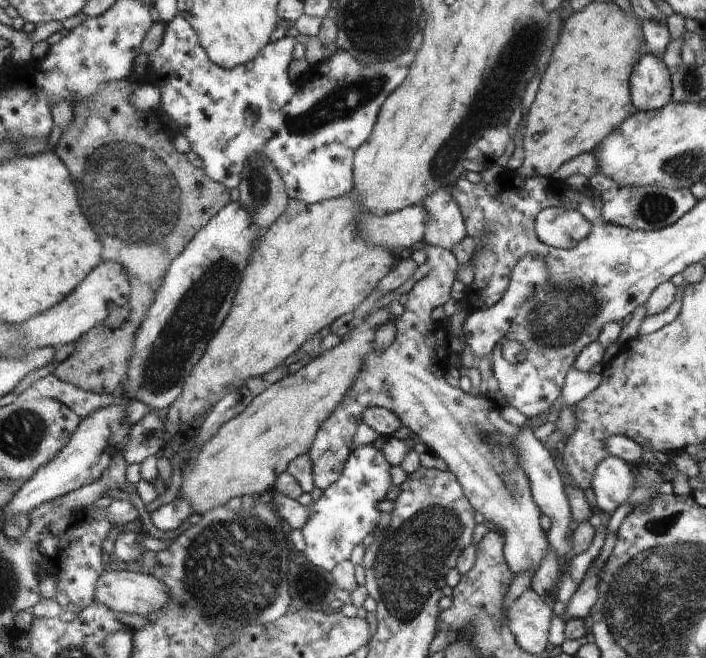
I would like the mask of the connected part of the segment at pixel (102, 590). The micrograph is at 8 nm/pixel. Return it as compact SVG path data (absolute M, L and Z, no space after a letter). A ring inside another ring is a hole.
M111 571L97 587L97 600L122 613L149 616L167 605L169 593L164 583L149 574Z

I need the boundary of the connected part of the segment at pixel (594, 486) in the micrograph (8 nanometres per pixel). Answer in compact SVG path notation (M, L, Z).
M607 456L595 467L594 477L592 478L591 489L594 491L598 508L605 515L605 524L612 515L612 512L631 496L634 489L634 476L628 464L620 458Z

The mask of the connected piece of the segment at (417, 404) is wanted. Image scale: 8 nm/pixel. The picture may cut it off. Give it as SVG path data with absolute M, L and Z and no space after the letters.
M424 243L422 246L423 250L426 254L425 263L430 267L430 271L422 280L416 282L412 290L407 294L408 301L404 302L404 312L400 314L400 316L393 318L393 323L396 325L396 338L394 338L394 342L386 348L386 350L377 349L374 346L363 359L363 365L360 368L359 374L355 377L355 383L347 393L347 396L343 399L343 402L335 409L335 412L331 414L329 418L324 420L323 425L319 427L318 433L315 435L315 441L312 442L311 449L307 453L310 457L310 462L312 463L312 473L314 477L314 485L317 488L322 489L323 491L327 489L331 484L334 484L339 477L342 475L345 464L350 456L350 452L352 452L352 438L354 438L354 432L356 432L356 426L358 426L358 422L363 421L365 411L372 407L384 407L389 409L390 411L394 411L399 415L403 424L410 428L412 432L419 438L419 441L423 442L428 451L432 452L435 456L440 457L448 466L448 470L455 475L457 482L460 484L462 488L462 493L466 496L466 499L470 500L471 506L475 508L476 513L482 514L485 520L488 522L492 522L495 527L499 529L499 531L503 534L504 543L506 544L503 547L503 556L504 559L507 560L507 566L511 568L513 574L520 573L521 571L528 571L532 569L533 572L536 567L539 567L539 563L543 561L543 559L547 556L548 551L548 542L546 540L546 532L542 530L542 526L540 526L540 512L542 510L538 510L536 508L536 502L534 500L534 496L531 494L531 480L523 466L520 466L520 460L518 460L519 450L515 446L515 442L517 437L521 434L521 428L518 426L514 426L514 424L509 424L500 416L500 412L492 406L492 402L488 400L487 396L478 395L472 396L469 392L463 392L460 388L453 388L446 382L445 375L447 374L447 369L451 366L450 357L451 350L449 347L450 341L450 332L448 331L448 327L441 322L436 322L432 320L432 311L439 306L443 306L450 298L451 298L451 288L455 281L455 276L457 272L457 260L453 253L450 250L445 250L441 247L431 246Z

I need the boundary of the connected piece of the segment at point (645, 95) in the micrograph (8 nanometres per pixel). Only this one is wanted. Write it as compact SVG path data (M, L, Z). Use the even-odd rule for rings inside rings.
M643 50L630 79L631 104L635 111L654 111L674 100L674 81L662 59Z

